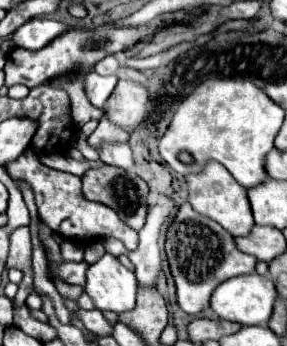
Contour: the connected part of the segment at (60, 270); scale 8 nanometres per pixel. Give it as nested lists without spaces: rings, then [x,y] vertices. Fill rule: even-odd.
[[[40,222],[38,224],[38,238],[40,244],[46,252],[46,260],[48,260],[48,272],[52,280],[64,280],[68,284],[84,284],[84,272],[88,268],[86,262],[74,264],[74,262],[66,262],[60,254],[60,246],[56,244],[56,240],[52,238],[52,230]]]

